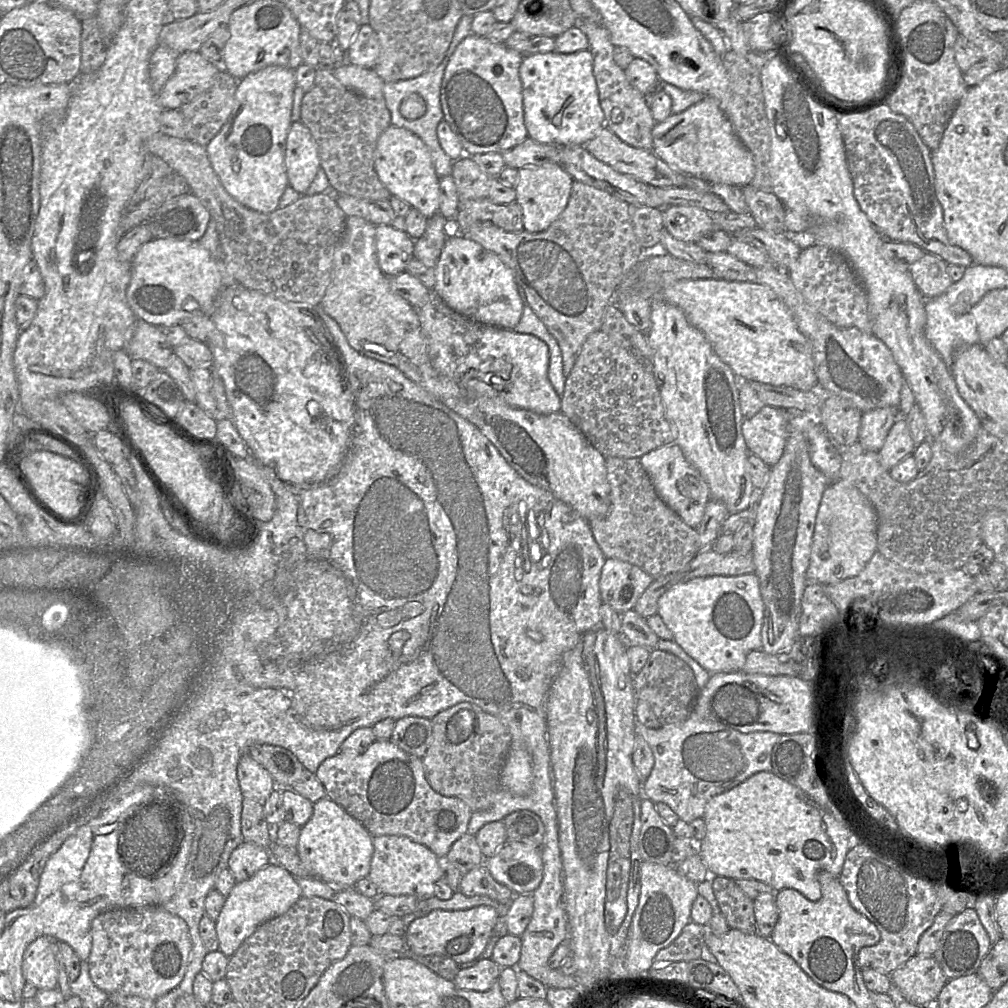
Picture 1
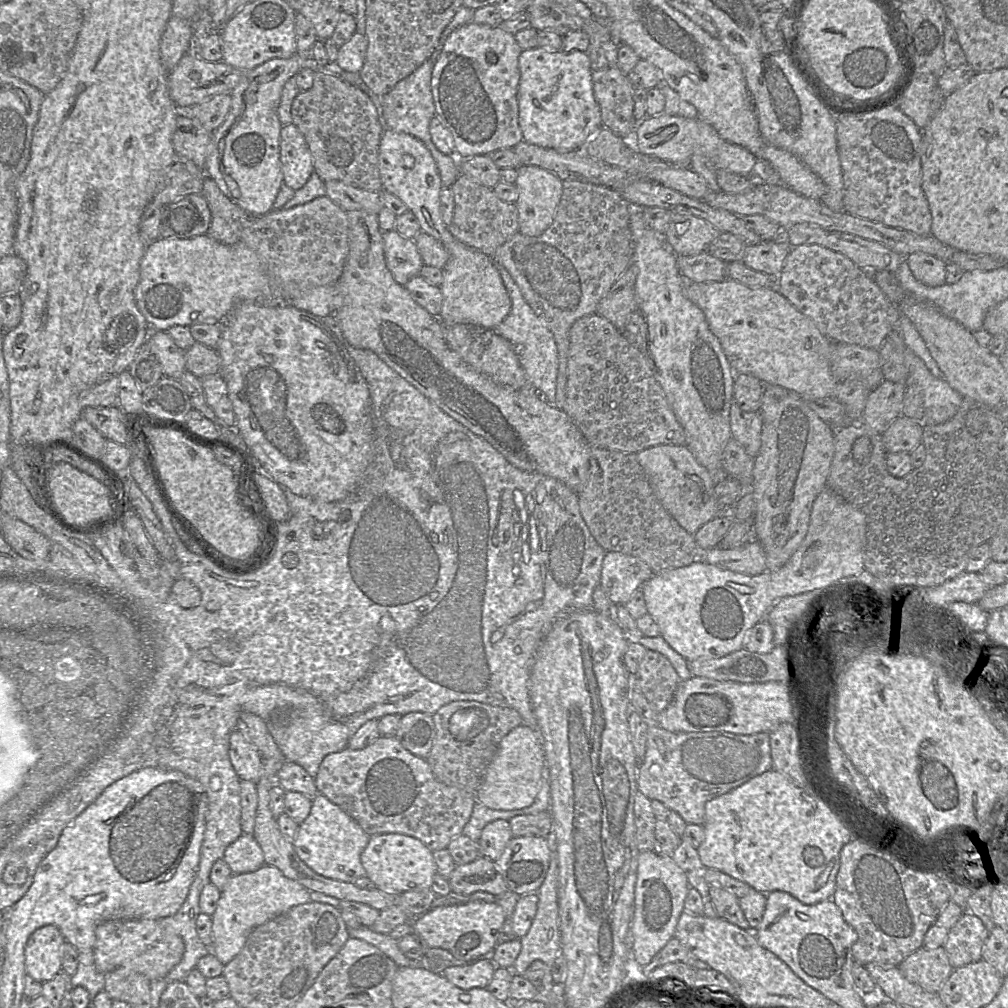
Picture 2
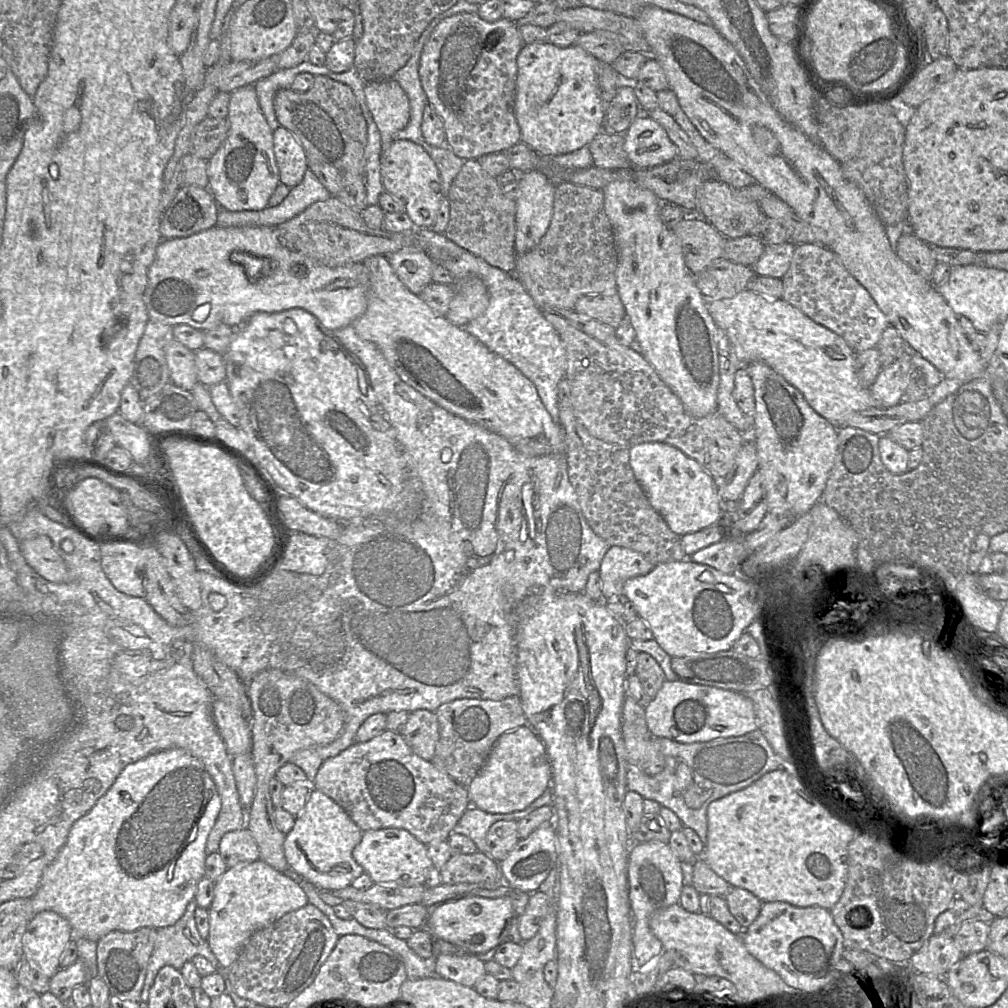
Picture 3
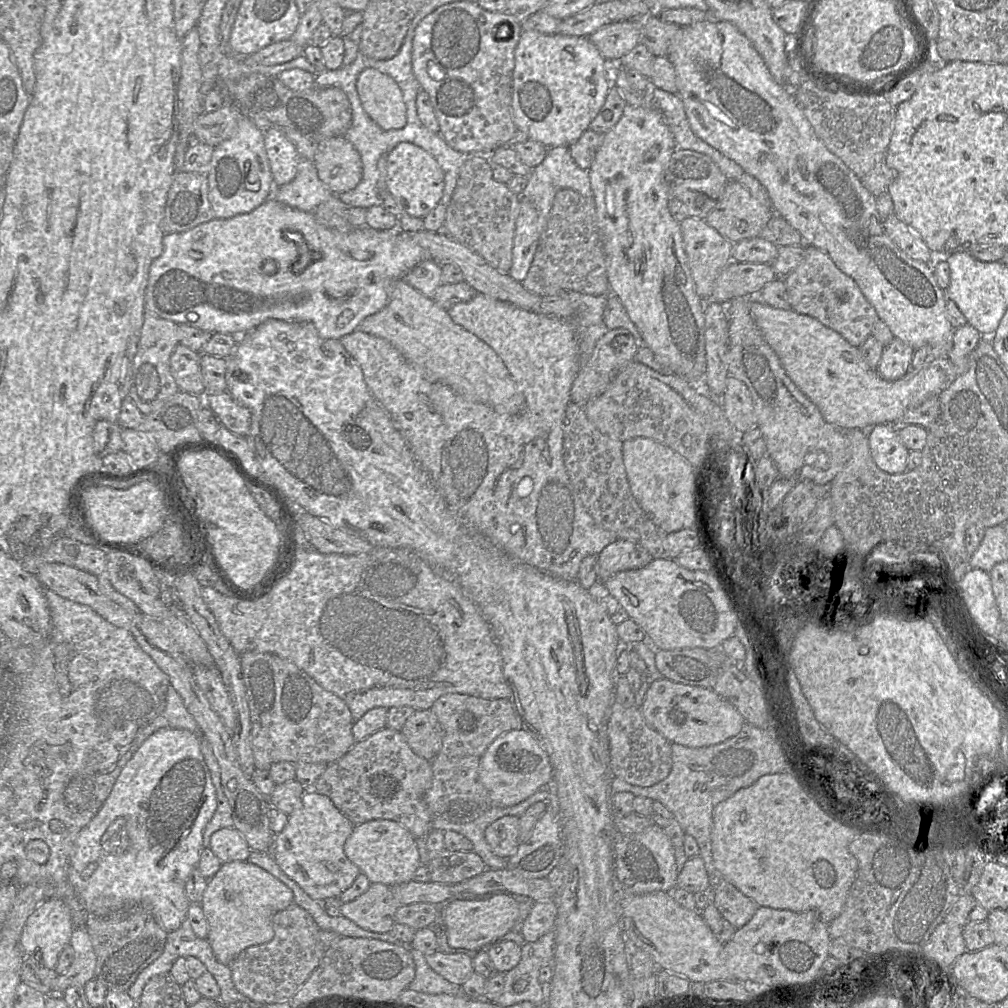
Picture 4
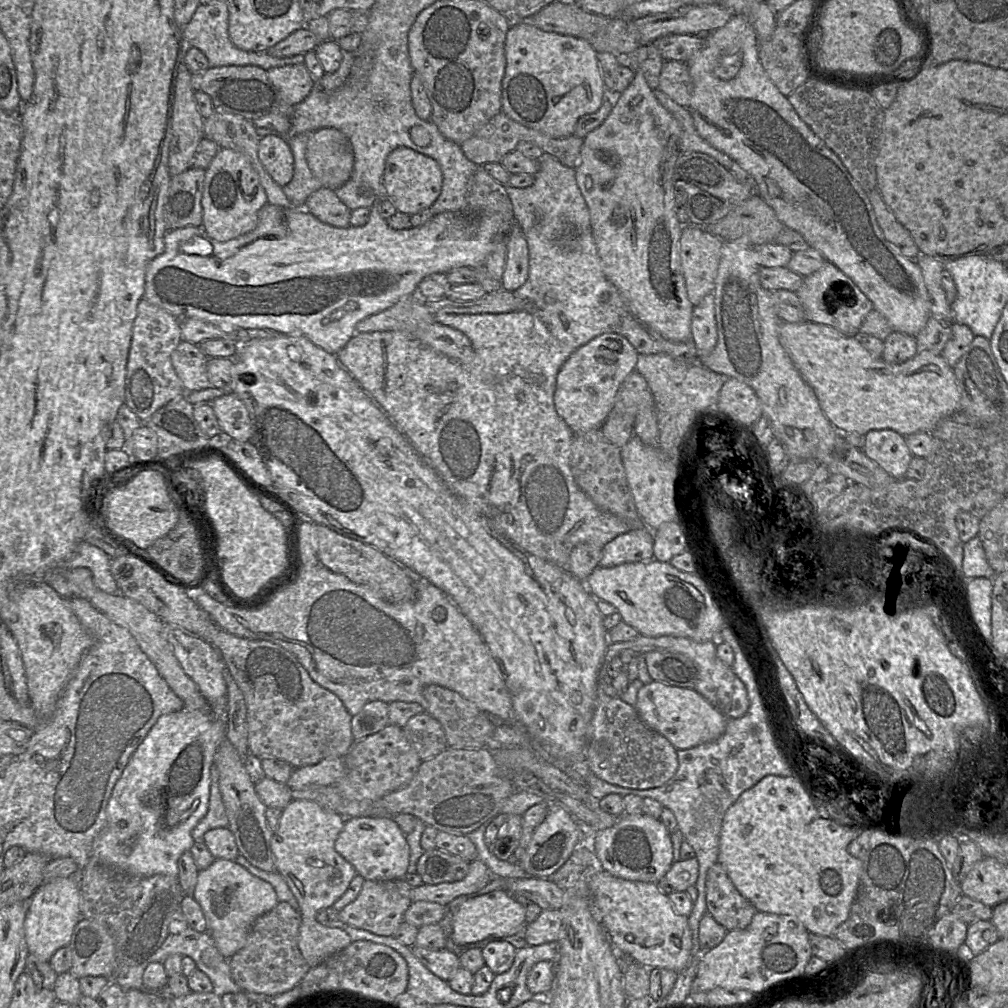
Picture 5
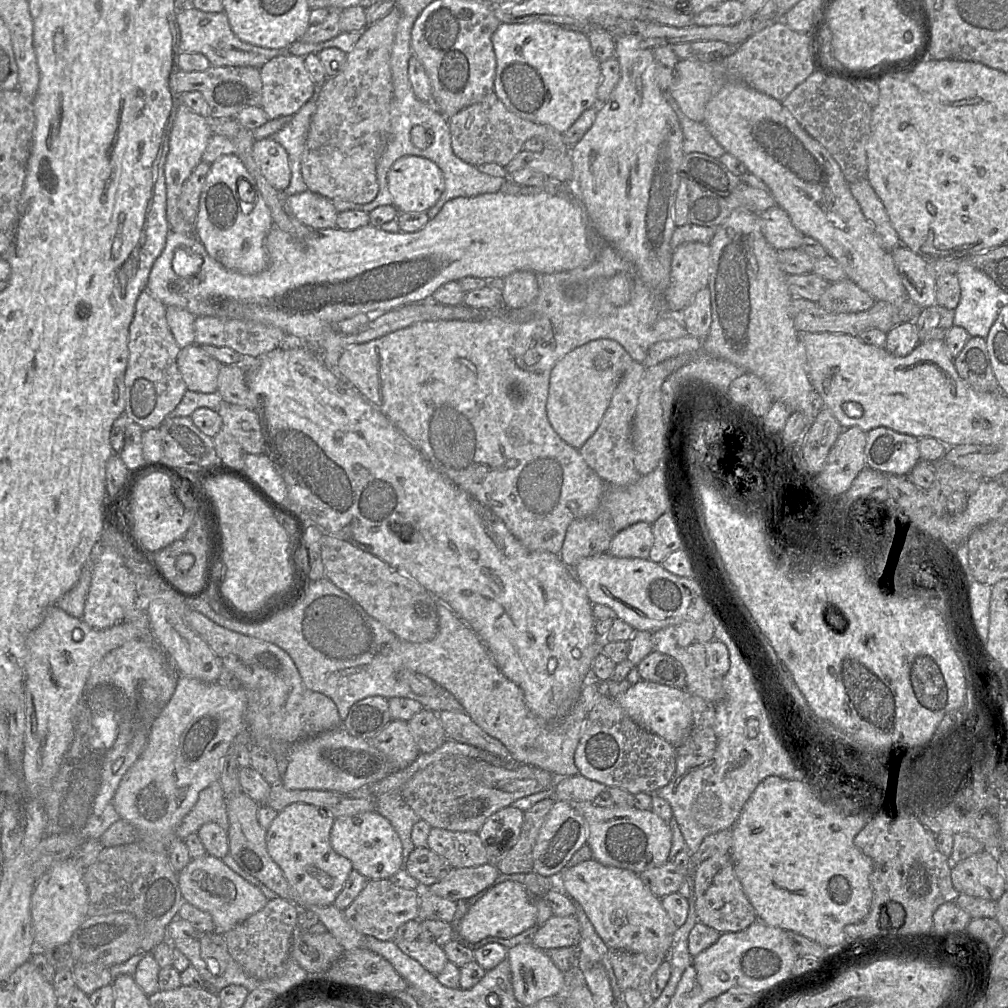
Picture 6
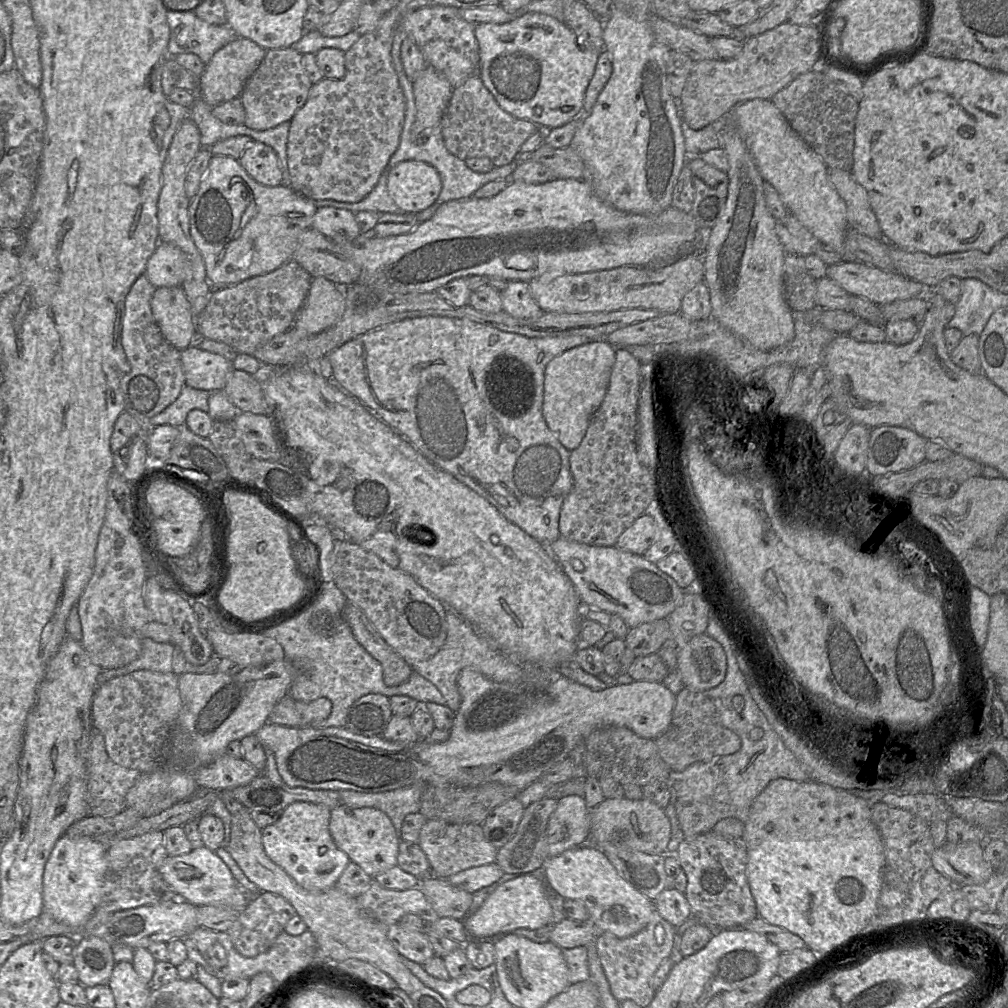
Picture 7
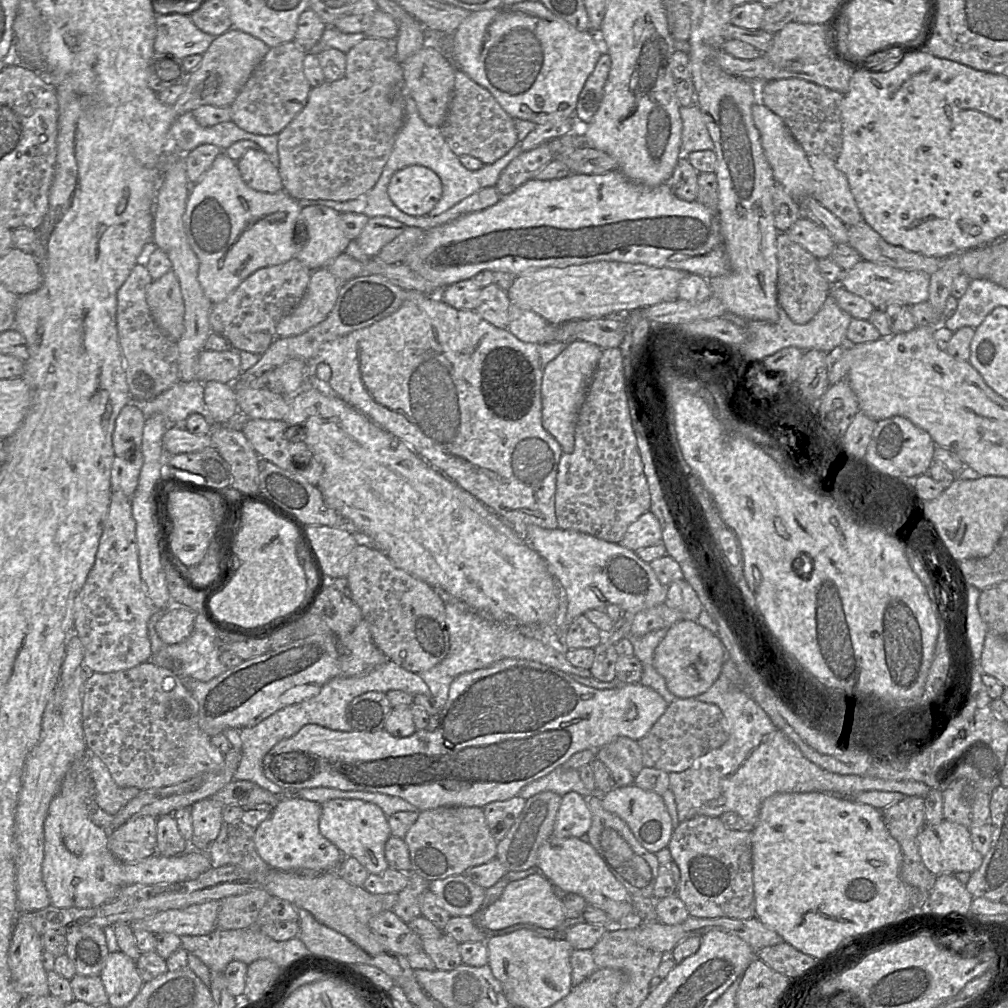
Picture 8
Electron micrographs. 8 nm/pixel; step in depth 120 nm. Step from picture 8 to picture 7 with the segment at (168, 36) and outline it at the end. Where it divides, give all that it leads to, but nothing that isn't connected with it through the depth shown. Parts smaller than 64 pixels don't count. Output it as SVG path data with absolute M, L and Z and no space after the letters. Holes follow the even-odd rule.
M167 11L170 37L167 55L196 54L205 65L215 52L237 39L237 33L226 23L211 25L199 19L194 11Z

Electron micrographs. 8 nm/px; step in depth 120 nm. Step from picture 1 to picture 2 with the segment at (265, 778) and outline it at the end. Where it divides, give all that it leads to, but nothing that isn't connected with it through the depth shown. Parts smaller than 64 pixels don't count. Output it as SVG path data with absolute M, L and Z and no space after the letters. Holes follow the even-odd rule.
M238 729L230 735L229 757L239 778L256 784L262 772L262 757Z

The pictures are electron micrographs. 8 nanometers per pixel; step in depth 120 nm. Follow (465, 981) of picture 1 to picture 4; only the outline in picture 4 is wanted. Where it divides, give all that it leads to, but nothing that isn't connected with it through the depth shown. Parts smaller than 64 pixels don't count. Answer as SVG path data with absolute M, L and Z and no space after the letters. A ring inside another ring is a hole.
M435 951L423 955L430 968L450 983L461 986L474 972L472 958L466 954Z

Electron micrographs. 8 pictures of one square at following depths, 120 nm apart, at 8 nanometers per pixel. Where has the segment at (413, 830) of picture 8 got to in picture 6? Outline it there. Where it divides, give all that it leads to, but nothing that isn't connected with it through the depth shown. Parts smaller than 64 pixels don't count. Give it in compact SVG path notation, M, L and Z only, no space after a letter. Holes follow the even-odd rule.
M431 828L427 847L447 859L453 868L477 867L490 862L489 855L476 832Z

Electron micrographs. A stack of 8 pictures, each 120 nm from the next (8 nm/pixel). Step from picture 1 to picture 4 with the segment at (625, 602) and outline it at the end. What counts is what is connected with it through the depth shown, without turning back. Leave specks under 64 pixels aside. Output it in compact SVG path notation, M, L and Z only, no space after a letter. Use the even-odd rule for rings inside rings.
M617 539L598 554L598 577L604 583L621 571L638 569L653 560L641 545Z

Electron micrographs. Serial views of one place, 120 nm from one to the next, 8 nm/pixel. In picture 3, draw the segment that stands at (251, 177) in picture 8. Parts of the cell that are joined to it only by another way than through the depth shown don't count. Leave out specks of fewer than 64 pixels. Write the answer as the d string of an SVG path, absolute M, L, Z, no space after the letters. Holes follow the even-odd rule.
M281 125L273 131L273 148L280 183L290 188L297 186L308 169L305 149L294 134Z

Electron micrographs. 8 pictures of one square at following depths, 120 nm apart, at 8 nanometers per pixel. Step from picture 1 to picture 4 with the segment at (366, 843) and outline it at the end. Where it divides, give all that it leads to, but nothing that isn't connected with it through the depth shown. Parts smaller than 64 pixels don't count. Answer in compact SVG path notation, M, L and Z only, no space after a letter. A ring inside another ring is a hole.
M310 789L303 794L301 805L288 815L284 829L275 835L271 855L311 899L338 898L360 874L343 850L354 826L327 796Z

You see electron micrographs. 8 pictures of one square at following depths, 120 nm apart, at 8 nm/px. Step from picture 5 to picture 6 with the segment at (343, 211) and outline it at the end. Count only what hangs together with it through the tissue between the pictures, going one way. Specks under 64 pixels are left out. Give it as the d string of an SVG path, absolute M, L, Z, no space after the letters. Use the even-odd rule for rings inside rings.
M309 190L287 196L293 215L309 228L334 228L338 211L332 200Z

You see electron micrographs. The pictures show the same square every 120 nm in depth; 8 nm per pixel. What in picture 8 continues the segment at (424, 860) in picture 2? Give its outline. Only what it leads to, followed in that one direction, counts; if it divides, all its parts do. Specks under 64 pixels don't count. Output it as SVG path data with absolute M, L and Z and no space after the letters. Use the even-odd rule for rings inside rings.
M332 799L321 805L319 831L344 857L355 858L370 874L380 874L388 868L384 847L391 830L387 819L382 809L373 803L358 799Z

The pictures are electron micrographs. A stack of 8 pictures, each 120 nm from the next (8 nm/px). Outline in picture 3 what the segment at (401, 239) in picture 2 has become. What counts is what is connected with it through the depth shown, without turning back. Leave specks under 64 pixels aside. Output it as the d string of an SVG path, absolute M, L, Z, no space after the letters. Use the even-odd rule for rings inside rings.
M401 249L387 257L401 282L412 293L419 295L433 282L434 261L423 249Z

